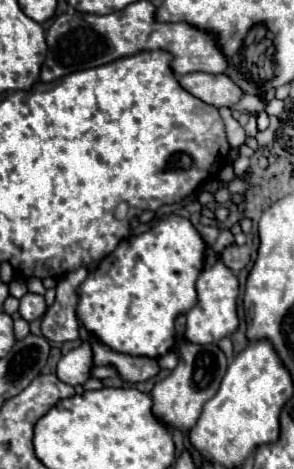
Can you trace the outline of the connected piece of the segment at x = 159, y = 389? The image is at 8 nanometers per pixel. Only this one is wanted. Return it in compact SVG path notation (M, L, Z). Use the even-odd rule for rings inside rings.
M182 313L176 319L176 341L172 347L172 351L178 355L178 365L170 373L170 377L162 379L152 389L154 415L158 419L162 419L166 425L180 429L182 433L186 433L188 429L194 427L194 423L200 417L204 401L208 401L210 397L216 395L220 381L228 369L228 359L216 343L214 343L214 347L200 347L200 345L194 345L184 339L184 321L186 321L186 315Z

